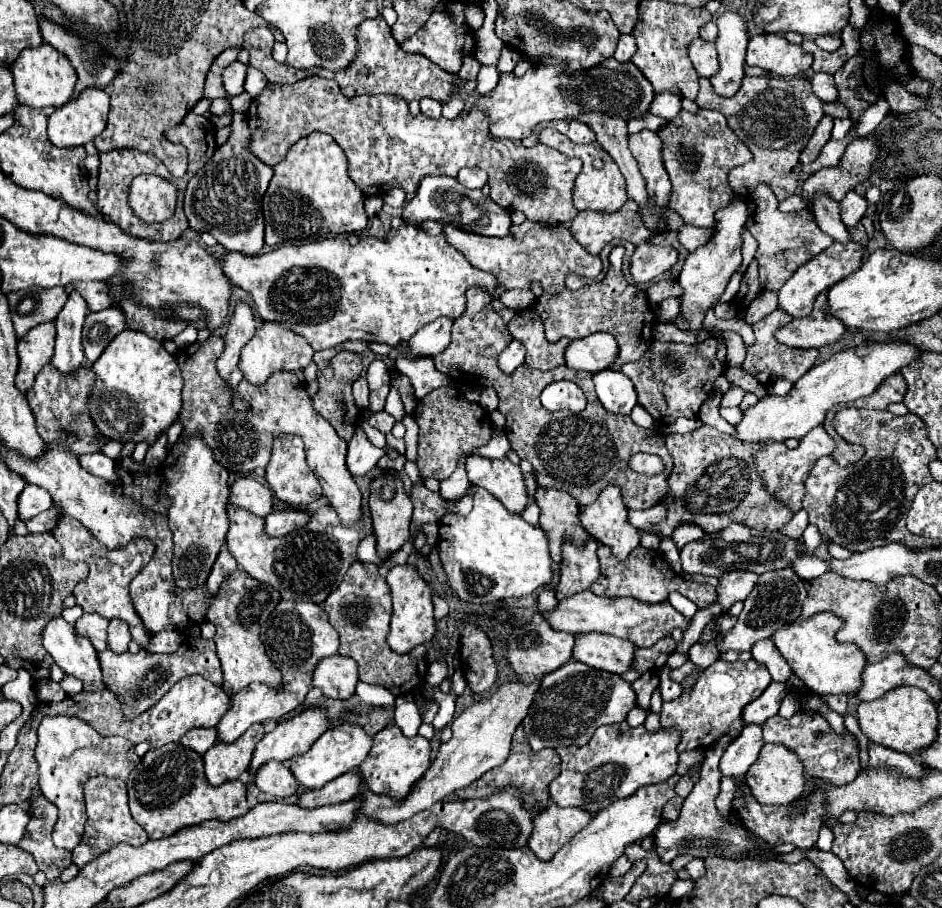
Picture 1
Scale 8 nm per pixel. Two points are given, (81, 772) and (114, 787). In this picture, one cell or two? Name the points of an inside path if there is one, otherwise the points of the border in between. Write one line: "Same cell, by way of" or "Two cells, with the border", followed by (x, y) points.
Two cells, with the border (72, 851), (79, 845), (86, 824), (85, 782), (89, 778), (98, 775), (119, 777), (121, 780), (126, 781)

